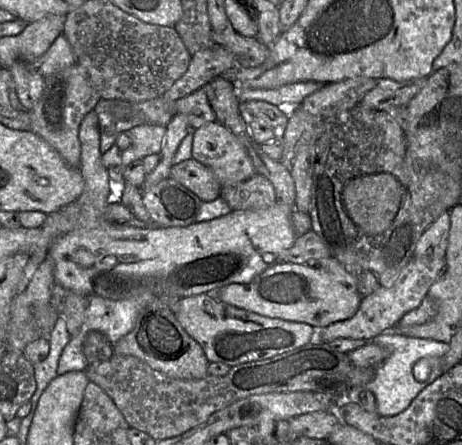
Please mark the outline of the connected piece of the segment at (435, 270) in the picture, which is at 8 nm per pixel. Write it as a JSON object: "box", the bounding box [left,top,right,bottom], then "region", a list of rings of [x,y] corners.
{"box":[320,257,445,342],"region":[[[414,257],[402,268],[392,286],[382,287],[362,299],[356,313],[345,320],[324,327],[320,334],[323,342],[337,338],[364,339],[372,341],[376,336],[392,330],[406,313],[416,309],[430,290],[435,280],[445,271],[445,259],[421,261]]]}

